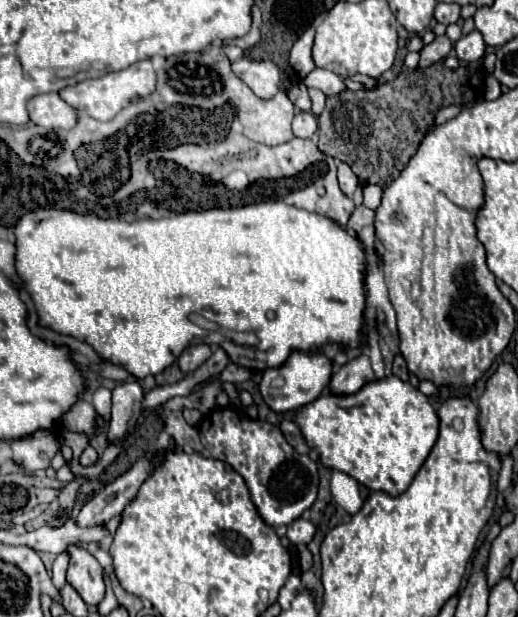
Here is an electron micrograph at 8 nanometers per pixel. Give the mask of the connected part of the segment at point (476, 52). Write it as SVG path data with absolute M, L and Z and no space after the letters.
M472 30L468 36L462 36L456 44L454 44L456 56L458 60L466 60L466 62L476 62L484 58L486 52L486 44L482 40L482 34L478 30Z

